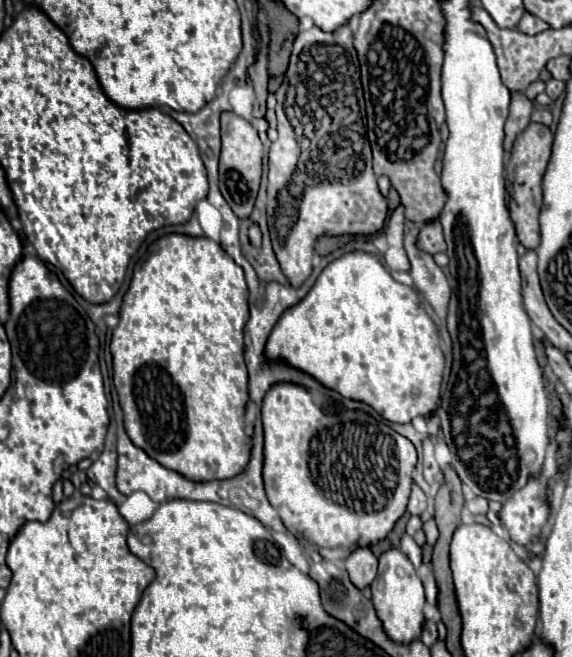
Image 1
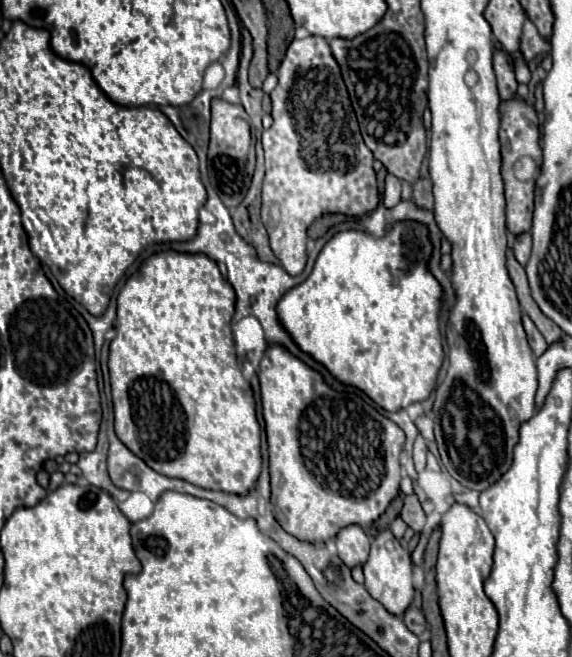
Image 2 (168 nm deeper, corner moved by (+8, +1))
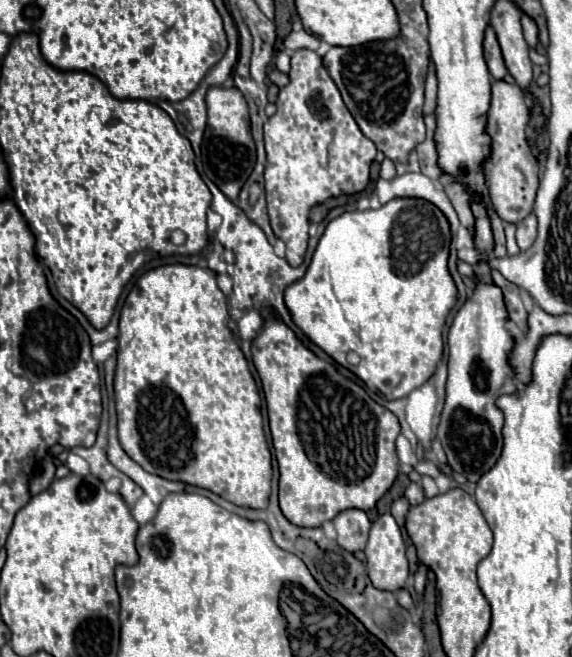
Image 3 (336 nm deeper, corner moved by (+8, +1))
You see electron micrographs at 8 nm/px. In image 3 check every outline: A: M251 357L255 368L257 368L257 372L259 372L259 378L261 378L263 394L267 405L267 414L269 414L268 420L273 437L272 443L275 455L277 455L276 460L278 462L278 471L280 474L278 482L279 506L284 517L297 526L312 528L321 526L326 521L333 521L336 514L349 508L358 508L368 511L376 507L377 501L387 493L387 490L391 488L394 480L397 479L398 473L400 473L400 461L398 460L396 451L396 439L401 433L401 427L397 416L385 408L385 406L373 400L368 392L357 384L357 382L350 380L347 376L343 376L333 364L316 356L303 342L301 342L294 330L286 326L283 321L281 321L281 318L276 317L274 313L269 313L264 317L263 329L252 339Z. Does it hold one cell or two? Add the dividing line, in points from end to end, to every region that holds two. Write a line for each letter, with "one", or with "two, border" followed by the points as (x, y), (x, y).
A: one

